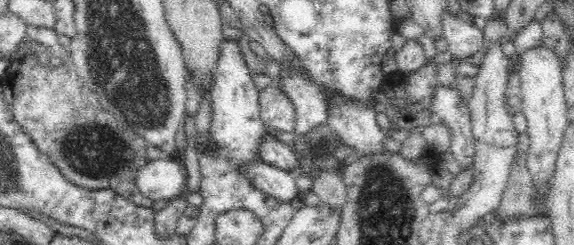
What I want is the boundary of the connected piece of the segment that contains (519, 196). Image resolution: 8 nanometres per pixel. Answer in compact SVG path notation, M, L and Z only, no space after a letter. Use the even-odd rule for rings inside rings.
M516 154L509 171L502 199L490 217L505 222L536 215L540 208L534 202L534 184L526 168L526 154Z

